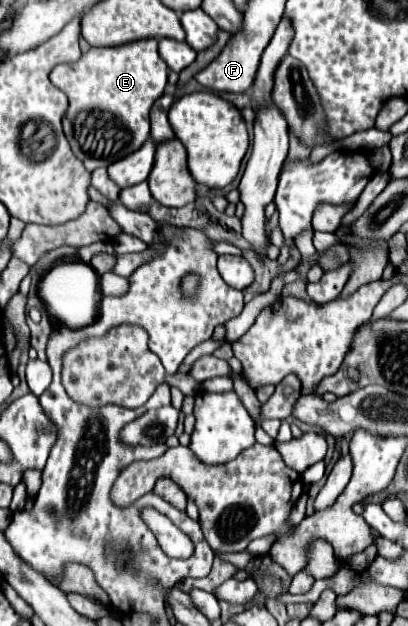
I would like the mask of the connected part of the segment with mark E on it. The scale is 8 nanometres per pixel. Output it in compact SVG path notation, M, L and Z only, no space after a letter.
M154 38L134 40L112 48L90 48L76 62L58 64L52 68L50 82L68 96L68 112L62 118L64 134L72 146L72 152L76 154L78 160L82 160L86 170L92 172L94 168L108 166L118 158L122 158L124 154L138 150L146 142L146 138L150 136L148 112L150 106L156 102L156 98L162 96L166 80L168 80L168 66L164 60L158 58L158 40Z

